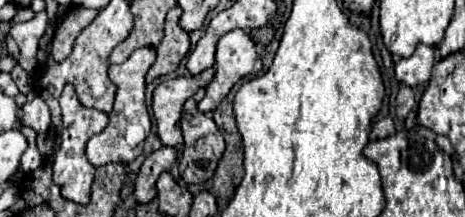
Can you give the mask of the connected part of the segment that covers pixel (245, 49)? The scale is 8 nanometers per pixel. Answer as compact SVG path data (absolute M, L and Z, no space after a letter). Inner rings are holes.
M231 30L217 42L215 52L215 78L207 86L205 98L199 102L203 114L213 112L219 102L229 94L235 82L261 70L261 60L255 52L253 40L243 30Z

